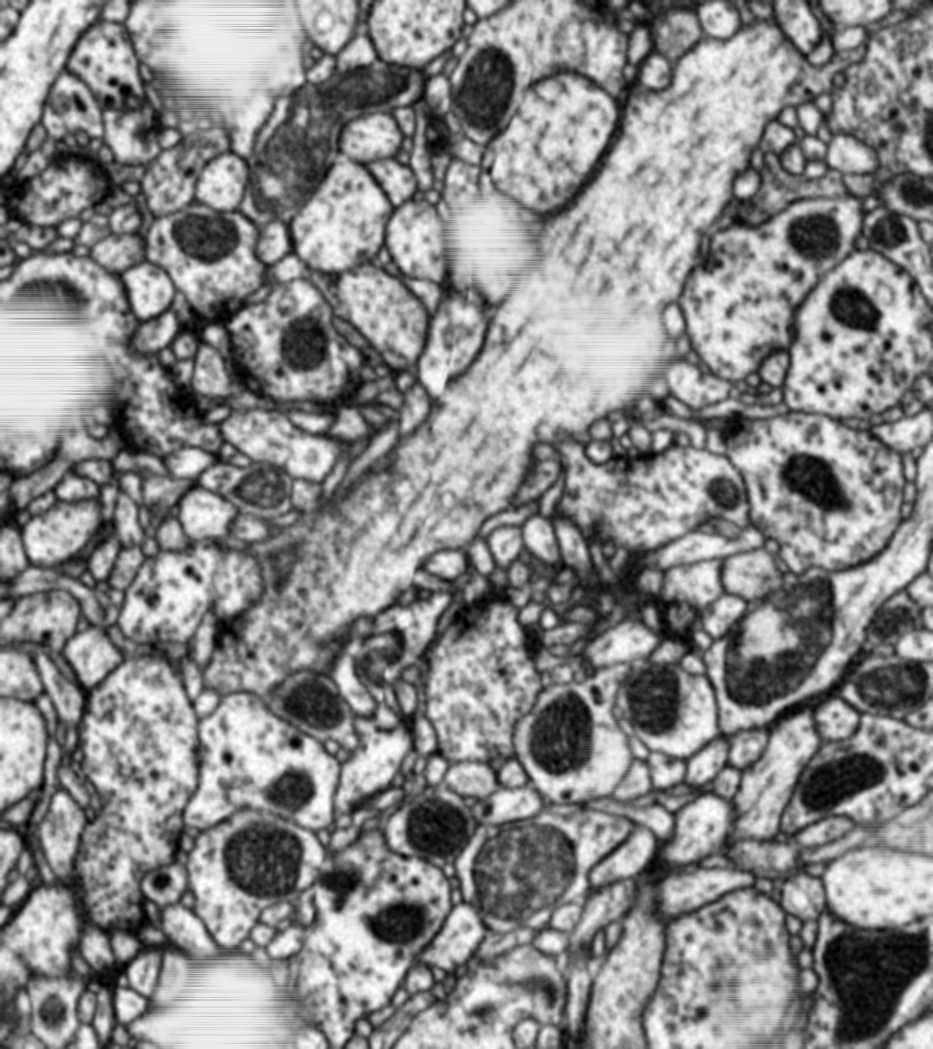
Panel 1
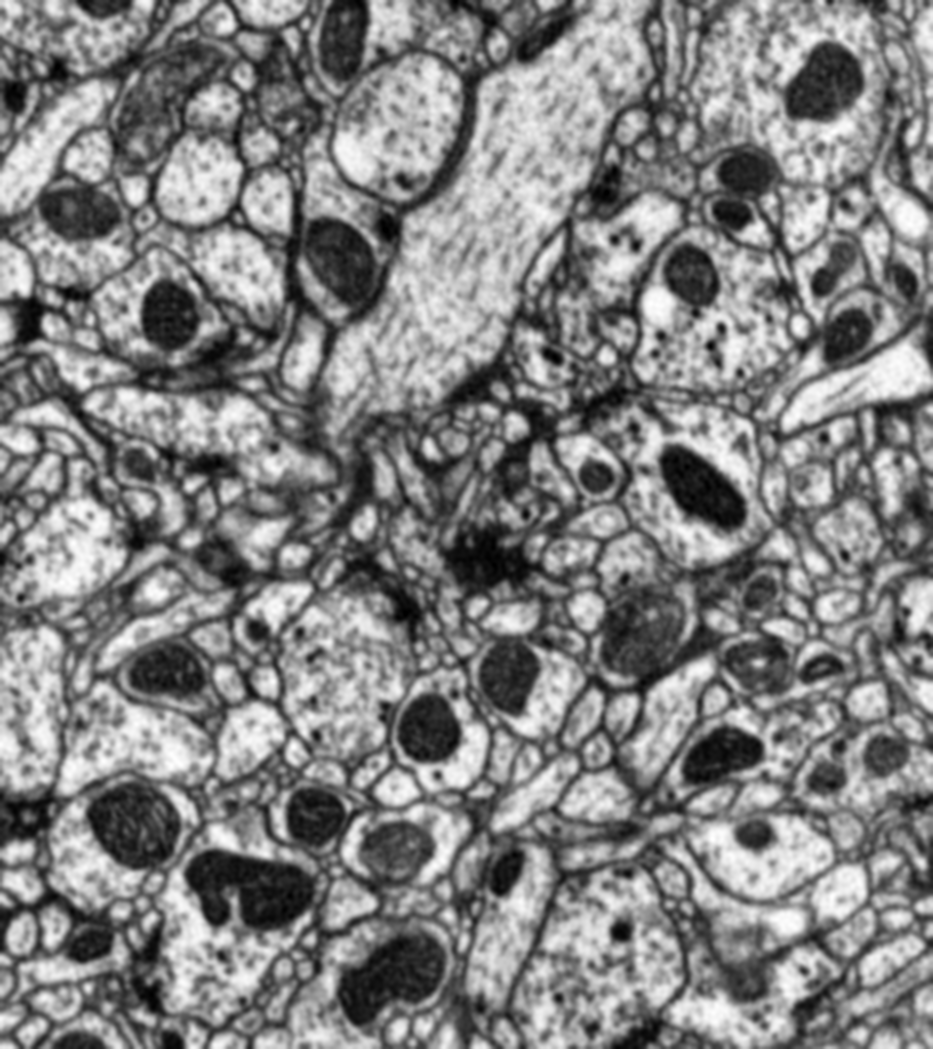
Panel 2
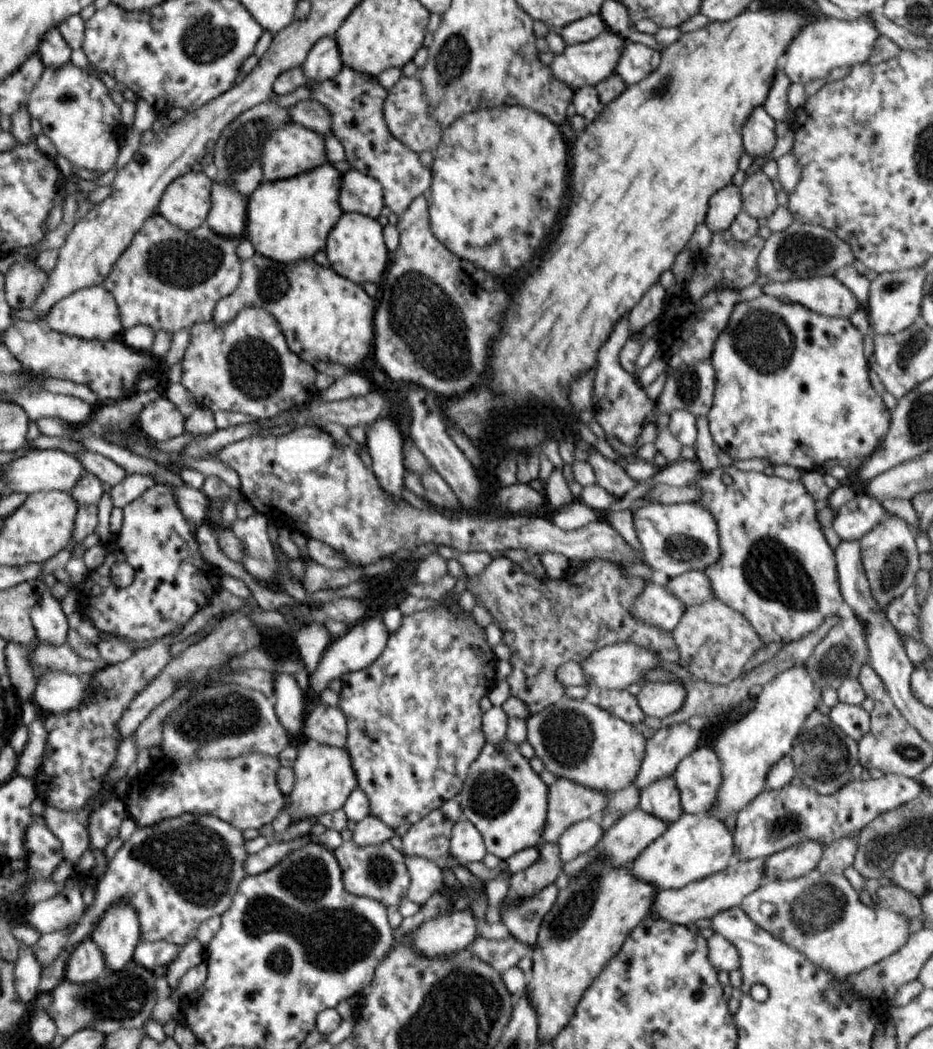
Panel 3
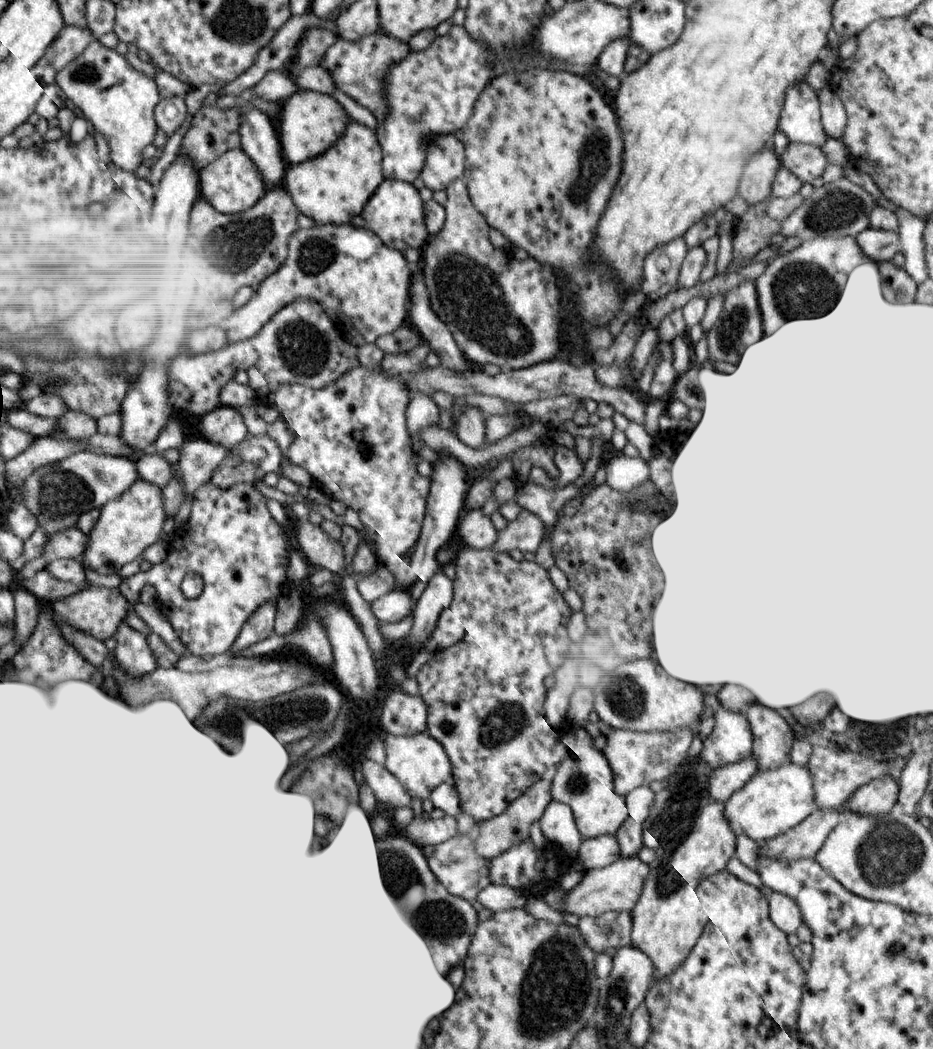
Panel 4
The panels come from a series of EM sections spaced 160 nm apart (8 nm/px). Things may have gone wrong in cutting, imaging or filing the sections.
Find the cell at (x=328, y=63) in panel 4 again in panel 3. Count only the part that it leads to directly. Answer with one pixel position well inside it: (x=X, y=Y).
(x=357, y=102)

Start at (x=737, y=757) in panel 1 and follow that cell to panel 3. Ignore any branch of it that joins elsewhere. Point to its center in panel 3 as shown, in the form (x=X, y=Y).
(x=698, y=778)

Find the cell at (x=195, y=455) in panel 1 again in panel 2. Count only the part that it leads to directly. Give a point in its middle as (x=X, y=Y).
(x=24, y=442)

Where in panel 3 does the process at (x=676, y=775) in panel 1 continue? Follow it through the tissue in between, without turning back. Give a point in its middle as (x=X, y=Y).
(x=582, y=837)

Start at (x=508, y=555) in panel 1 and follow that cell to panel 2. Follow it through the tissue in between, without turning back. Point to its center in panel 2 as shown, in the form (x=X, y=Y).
(x=364, y=521)

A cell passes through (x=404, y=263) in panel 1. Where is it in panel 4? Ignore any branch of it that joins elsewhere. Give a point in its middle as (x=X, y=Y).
(x=395, y=212)

